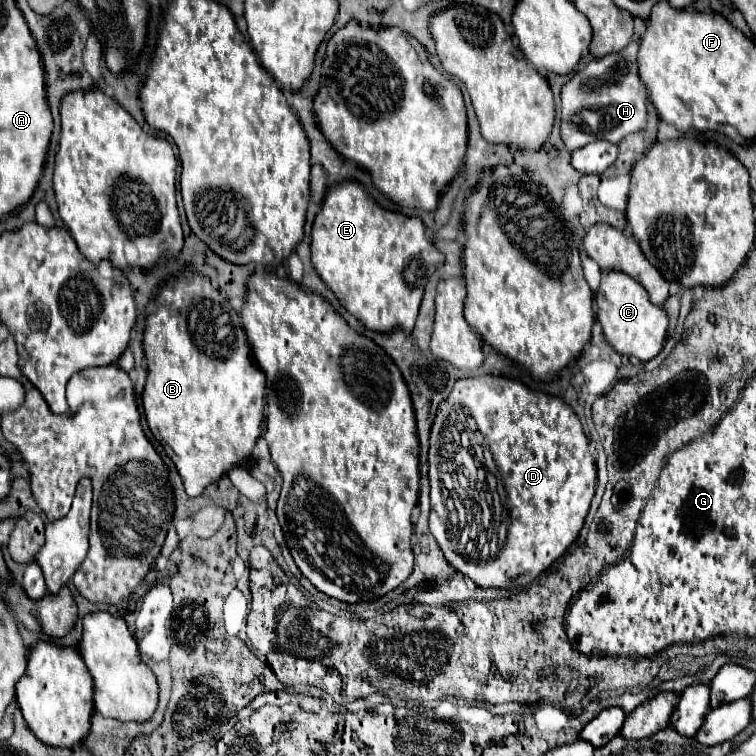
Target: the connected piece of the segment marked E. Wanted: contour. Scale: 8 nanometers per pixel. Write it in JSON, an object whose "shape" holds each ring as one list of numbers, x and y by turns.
{"shape":[[341,181,341,185,333,185,327,191,323,207,313,223,311,259,315,271,335,293,337,301,359,323,379,333,391,333,393,329,409,333,413,329,425,285,433,271,445,263,443,253,439,253,437,247,427,239,425,225,419,217,407,217,379,207,357,181]]}

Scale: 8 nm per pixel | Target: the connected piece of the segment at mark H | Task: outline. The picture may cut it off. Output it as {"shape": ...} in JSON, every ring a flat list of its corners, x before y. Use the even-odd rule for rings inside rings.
{"shape":[[639,37,631,39,631,43,625,49,621,49,619,53,609,53,607,57,587,63,583,71,577,71,573,75,573,79,569,83,565,83,565,87,561,91,561,137,567,145,567,149,575,151,575,149,581,149,599,139,605,139,609,143,619,143,625,135,643,131,647,127,649,95,647,95,643,81,639,79,637,49,639,49]]}

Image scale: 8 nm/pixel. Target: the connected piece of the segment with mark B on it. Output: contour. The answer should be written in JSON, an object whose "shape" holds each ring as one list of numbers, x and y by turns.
{"shape":[[183,271,179,279,175,279,173,283,167,283,161,293,157,295,157,309,153,313,147,315,147,325,145,325,145,337,143,337,143,349,145,349,145,357,147,357,147,381,145,381,145,389,143,389,143,409,145,409,145,419,147,425,151,429,151,433,155,435,155,439,161,439,165,445,169,445,173,449,173,453,177,455,177,459,173,459,185,491,189,497,197,497,205,491,207,485,219,481,223,475,227,475,233,467,241,465,253,451,259,435,261,435,261,423,263,423,263,407,265,407,265,373,259,369,259,365,253,361,249,343,245,341,245,331,243,331,243,323,241,317,235,313,235,309,229,305,229,301,225,297,221,297,221,293,217,289,211,289,211,283,205,277,199,275,191,275,189,271]]}

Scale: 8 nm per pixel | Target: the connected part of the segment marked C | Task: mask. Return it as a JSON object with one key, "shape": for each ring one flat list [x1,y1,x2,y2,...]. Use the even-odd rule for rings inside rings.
{"shape":[[603,271,601,273,601,287,595,295,599,311,597,321,603,327,603,335,607,343,621,355,637,357,641,363,647,363,655,355,661,353,665,339,667,339,667,313,665,309,653,305,645,297,645,289,629,275,621,271]]}

